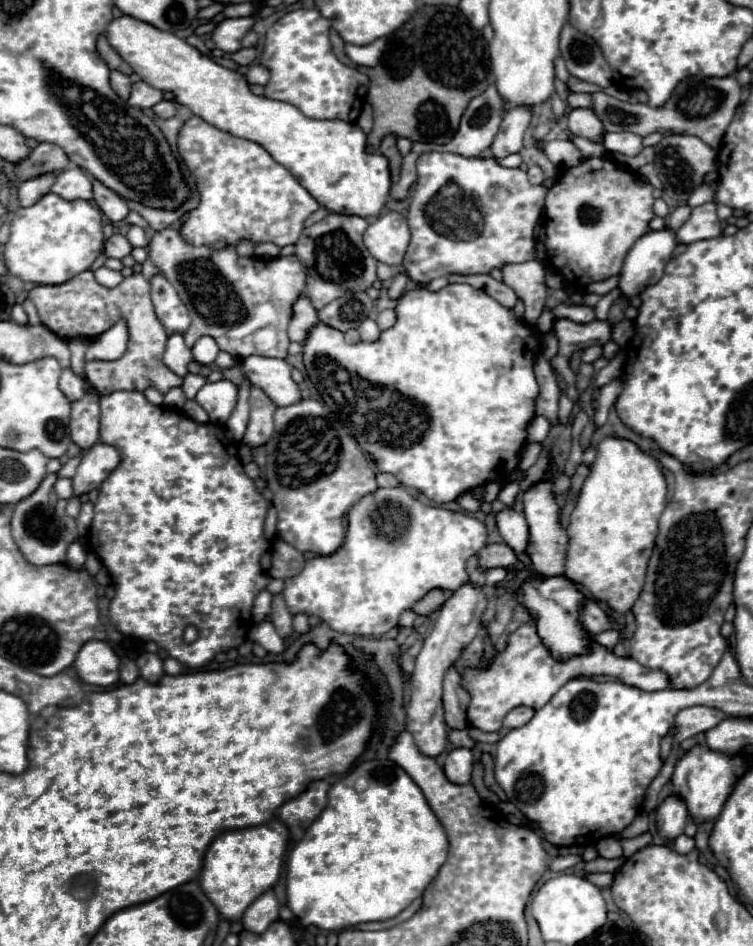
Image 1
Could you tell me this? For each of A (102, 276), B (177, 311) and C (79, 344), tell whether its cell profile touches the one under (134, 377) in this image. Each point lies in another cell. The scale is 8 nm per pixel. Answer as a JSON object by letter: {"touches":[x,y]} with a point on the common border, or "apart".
{"A":{"touches":[105,285]},"B":{"touches":[154,310]},"C":{"touches":[80,337]}}

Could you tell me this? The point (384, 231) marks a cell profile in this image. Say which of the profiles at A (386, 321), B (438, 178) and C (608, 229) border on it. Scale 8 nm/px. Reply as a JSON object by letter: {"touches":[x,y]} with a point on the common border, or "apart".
{"A":"apart","B":{"touches":[409,239]},"C":"apart"}

